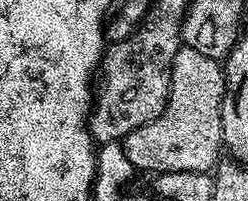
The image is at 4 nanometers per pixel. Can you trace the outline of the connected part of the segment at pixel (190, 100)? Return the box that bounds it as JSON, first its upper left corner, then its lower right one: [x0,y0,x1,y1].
[121,46,225,173]

